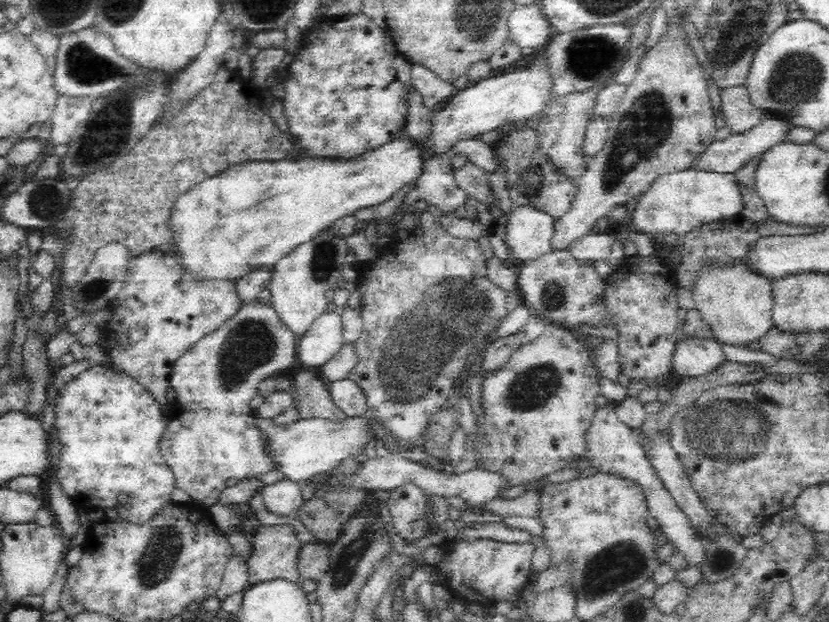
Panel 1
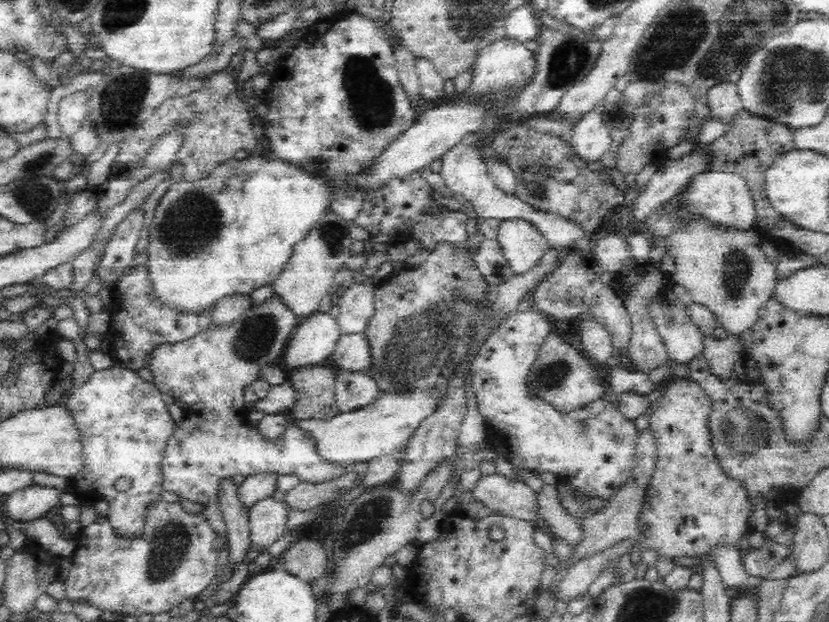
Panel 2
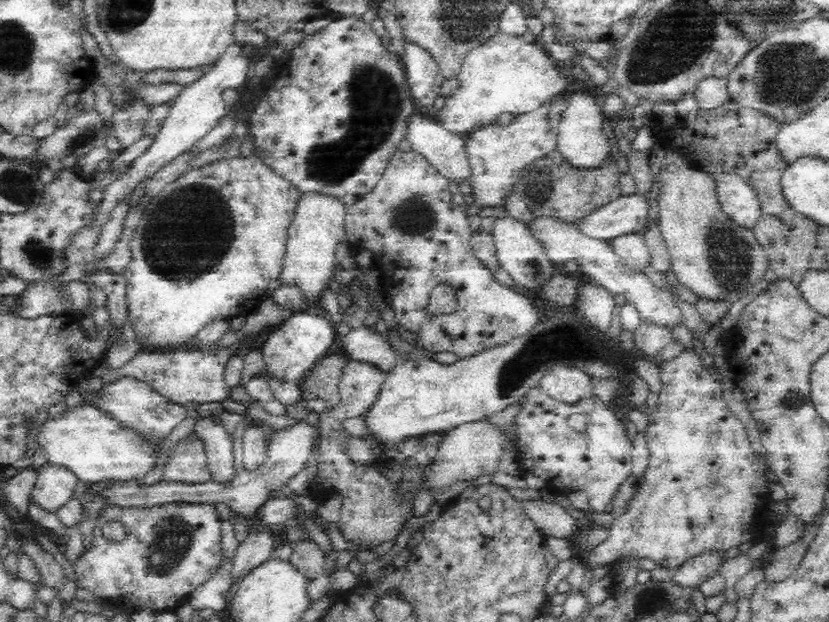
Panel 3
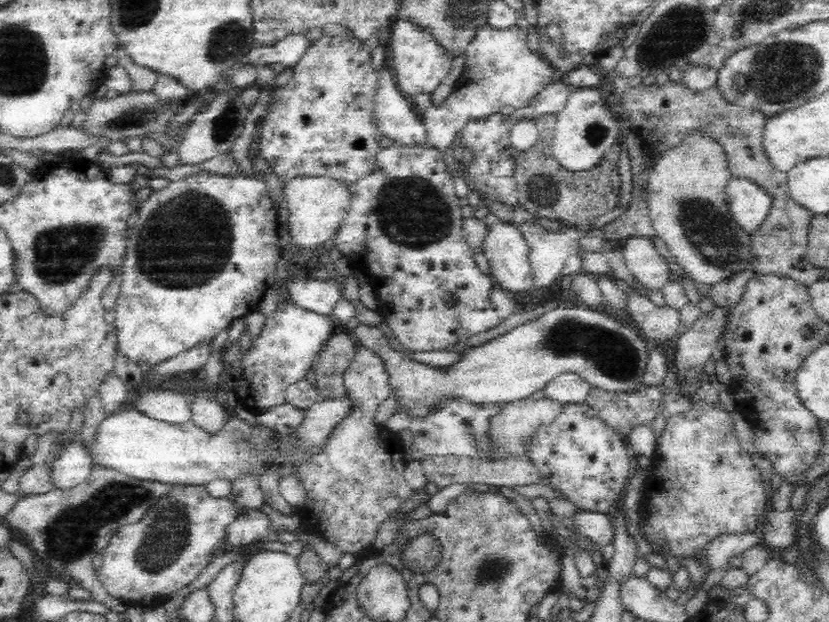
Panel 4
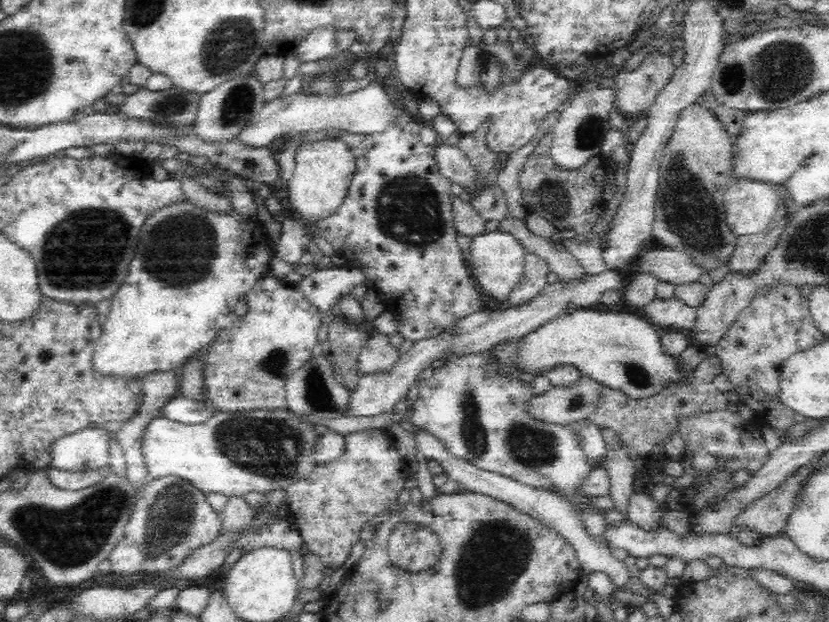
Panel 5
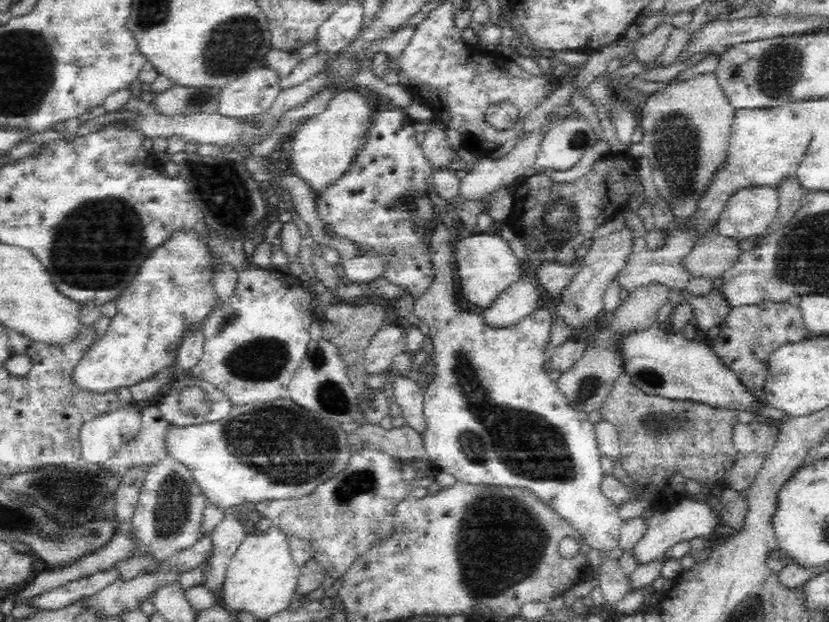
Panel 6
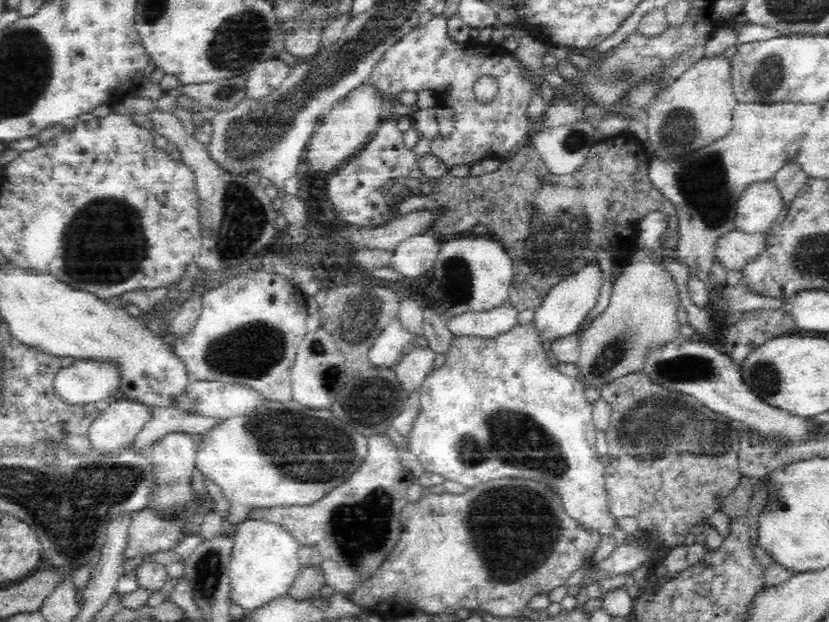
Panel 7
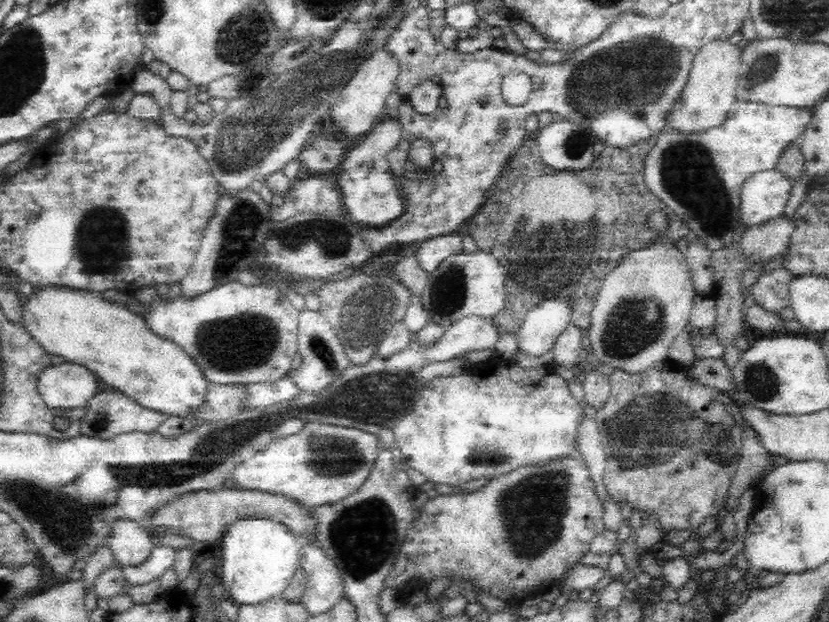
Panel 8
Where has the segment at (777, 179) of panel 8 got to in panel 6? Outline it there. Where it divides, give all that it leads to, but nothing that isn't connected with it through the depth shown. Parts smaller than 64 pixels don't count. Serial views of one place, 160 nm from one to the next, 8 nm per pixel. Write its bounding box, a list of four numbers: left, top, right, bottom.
[719,185,777,243]

